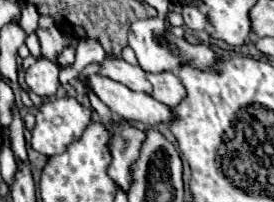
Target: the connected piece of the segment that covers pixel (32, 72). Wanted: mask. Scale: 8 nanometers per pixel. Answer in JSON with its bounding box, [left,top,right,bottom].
[25,59,61,97]

